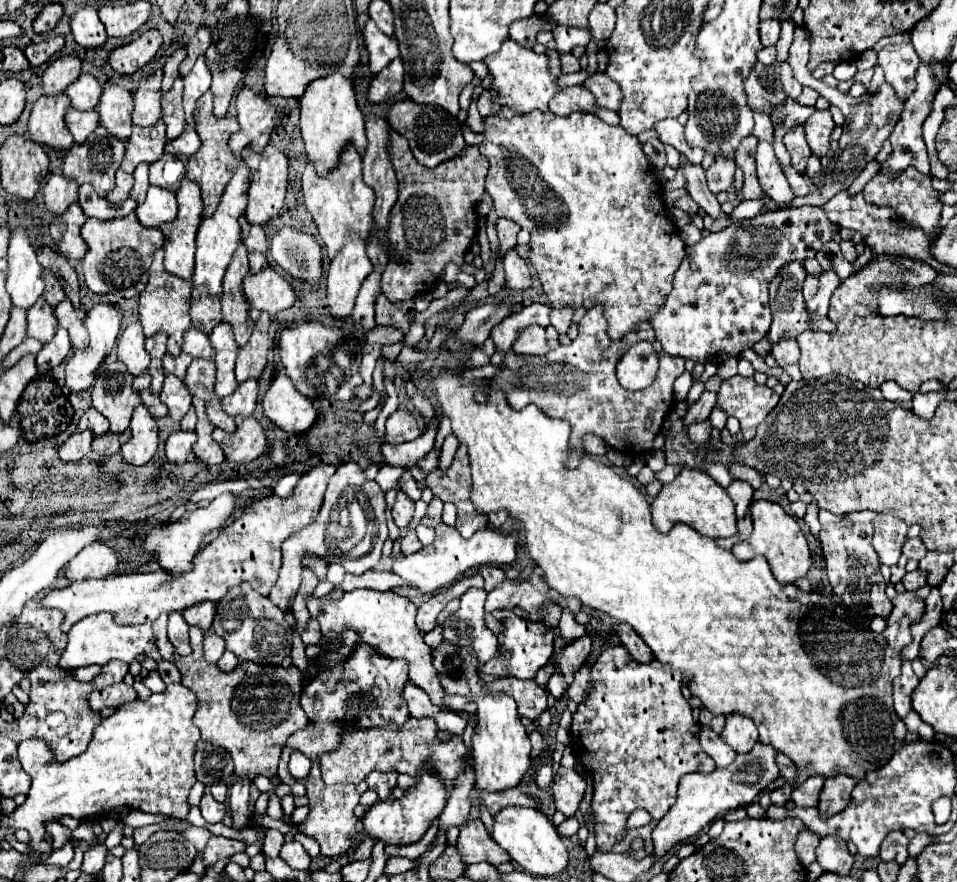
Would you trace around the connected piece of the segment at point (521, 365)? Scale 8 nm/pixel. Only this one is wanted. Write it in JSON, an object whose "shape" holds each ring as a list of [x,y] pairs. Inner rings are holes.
{"shape":[[[593,306],[581,318],[579,336],[569,346],[559,346],[543,358],[517,356],[515,352],[509,352],[503,360],[505,366],[495,380],[503,386],[507,402],[515,410],[535,404],[547,416],[567,420],[571,424],[573,446],[583,448],[581,436],[593,432],[623,456],[643,456],[651,450],[655,436],[663,428],[667,412],[673,406],[673,382],[683,374],[685,360],[660,352],[659,376],[655,378],[655,384],[637,392],[625,390],[615,378],[615,366],[619,358],[641,338],[655,338],[647,320],[641,320],[637,328],[621,340],[611,340],[607,334],[603,306]]]}

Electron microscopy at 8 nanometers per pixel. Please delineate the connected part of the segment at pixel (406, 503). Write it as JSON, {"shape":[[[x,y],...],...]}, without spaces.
{"shape":[[[397,490],[397,498],[395,498],[395,506],[393,506],[393,520],[401,530],[409,524],[413,510],[415,510],[413,500],[403,490]]]}

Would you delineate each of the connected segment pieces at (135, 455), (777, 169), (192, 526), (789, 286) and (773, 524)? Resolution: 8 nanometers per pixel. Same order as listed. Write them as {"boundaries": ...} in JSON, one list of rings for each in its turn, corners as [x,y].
{"boundaries":[[[[139,404],[131,416],[131,440],[121,446],[121,454],[129,464],[147,464],[157,452],[157,424],[145,404]]],[[[759,142],[757,146],[757,178],[763,192],[777,204],[785,204],[795,198],[769,142]]],[[[225,492],[219,498],[211,500],[211,504],[207,508],[197,508],[193,512],[185,512],[175,524],[165,524],[165,526],[153,528],[149,532],[149,536],[145,538],[143,550],[153,560],[157,560],[163,570],[173,572],[173,574],[185,572],[185,570],[189,570],[189,566],[193,562],[193,556],[199,552],[199,544],[201,544],[203,534],[207,534],[215,528],[223,528],[227,518],[233,514],[235,508],[237,508],[237,496],[233,492]]],[[[791,262],[783,266],[775,278],[769,282],[769,296],[771,296],[771,312],[773,324],[769,328],[771,342],[777,342],[783,334],[797,336],[811,328],[811,316],[805,312],[803,300],[803,280],[807,272],[801,262]]],[[[755,500],[751,506],[751,516],[753,516],[753,532],[747,540],[735,544],[733,552],[741,560],[745,560],[743,550],[747,550],[747,558],[757,556],[757,554],[765,556],[769,566],[771,566],[773,576],[781,584],[793,584],[795,580],[805,578],[811,564],[813,564],[813,556],[811,556],[811,550],[807,546],[807,540],[799,528],[797,520],[793,516],[785,514],[785,510],[779,504],[773,504],[767,500]]]]}

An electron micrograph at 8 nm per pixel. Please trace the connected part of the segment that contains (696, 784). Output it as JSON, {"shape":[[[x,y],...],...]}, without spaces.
{"shape":[[[757,742],[757,746],[753,746],[749,754],[737,754],[737,758],[725,768],[715,768],[711,774],[693,772],[683,776],[679,782],[677,802],[673,804],[673,808],[669,808],[669,812],[659,820],[659,824],[653,830],[653,854],[659,858],[665,856],[677,842],[695,836],[715,818],[725,816],[729,810],[749,806],[763,788],[767,788],[773,780],[779,778],[775,758],[777,750],[773,746]]]}

